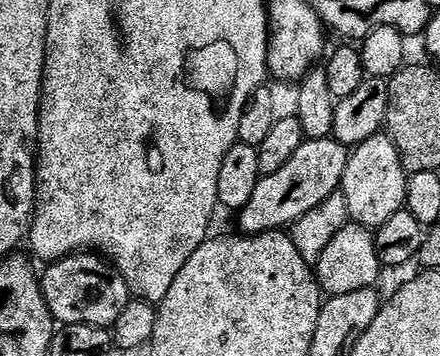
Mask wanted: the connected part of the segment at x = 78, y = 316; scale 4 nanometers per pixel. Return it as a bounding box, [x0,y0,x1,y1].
[40,253,132,328]

